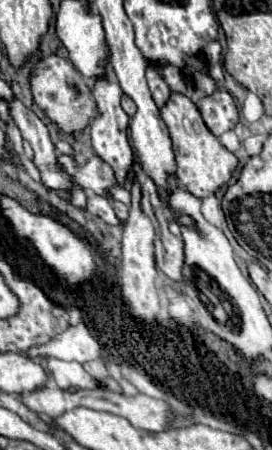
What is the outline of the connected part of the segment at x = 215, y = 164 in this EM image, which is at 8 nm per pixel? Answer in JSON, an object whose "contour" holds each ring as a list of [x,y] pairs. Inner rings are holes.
{"contour":[[[172,91],[166,105],[160,107],[160,115],[164,123],[168,125],[168,131],[172,137],[178,181],[196,197],[212,195],[218,187],[222,187],[232,177],[232,171],[238,165],[236,155],[230,153],[218,141],[218,137],[210,133],[210,129],[204,125],[204,119],[200,117],[200,111],[192,103],[192,99],[188,99],[186,95]]]}

